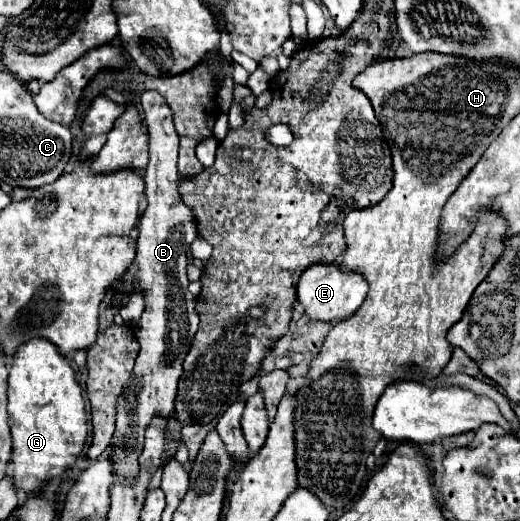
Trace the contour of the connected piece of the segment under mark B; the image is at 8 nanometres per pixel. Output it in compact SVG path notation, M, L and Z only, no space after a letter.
M145 91L141 105L149 131L149 163L143 177L147 209L139 223L137 277L139 285L145 289L147 305L135 327L141 351L135 359L133 375L129 383L123 385L123 391L115 405L117 419L109 459L113 463L113 475L117 479L135 479L139 475L139 455L143 451L145 429L153 417L171 417L177 395L177 381L181 377L181 365L199 327L195 297L187 289L189 279L185 271L187 251L189 245L197 239L197 229L191 209L179 195L179 135L171 123L171 109L157 91Z

